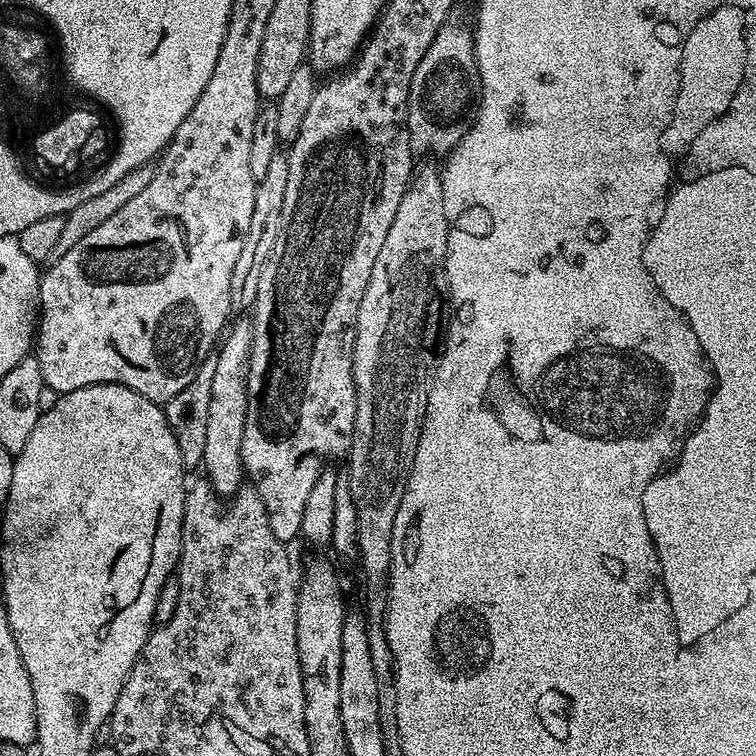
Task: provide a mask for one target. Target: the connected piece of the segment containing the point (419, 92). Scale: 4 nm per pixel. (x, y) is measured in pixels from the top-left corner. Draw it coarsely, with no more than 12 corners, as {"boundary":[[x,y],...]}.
{"boundary":[[449,22],[414,70],[413,153],[447,157],[476,118],[474,32]]}

